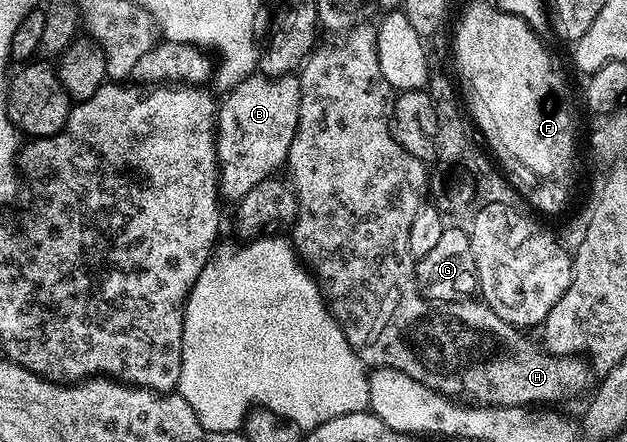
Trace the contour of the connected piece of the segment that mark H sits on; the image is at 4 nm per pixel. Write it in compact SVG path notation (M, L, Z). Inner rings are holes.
M362 25L353 28L344 36L342 43L334 47L318 46L305 59L299 71L301 81L301 105L299 107L299 125L295 129L295 137L291 141L289 158L287 160L288 178L297 195L297 219L291 225L291 242L297 248L298 255L307 264L310 272L315 276L321 294L327 300L329 312L343 329L351 349L360 357L366 368L376 369L386 367L395 369L399 373L407 373L407 377L415 377L423 385L435 389L441 395L447 395L454 401L464 401L478 407L528 407L530 405L561 405L564 399L573 399L581 395L589 387L593 375L589 372L590 364L584 363L580 354L555 355L546 350L540 342L528 339L526 332L519 327L513 327L507 321L500 319L484 301L474 301L469 297L462 297L452 301L430 301L421 293L417 286L417 264L411 253L411 221L415 221L415 213L427 199L427 167L420 163L411 153L399 145L393 135L393 101L395 92L393 86L383 77L379 69L379 53L377 52L377 32L372 26Z

